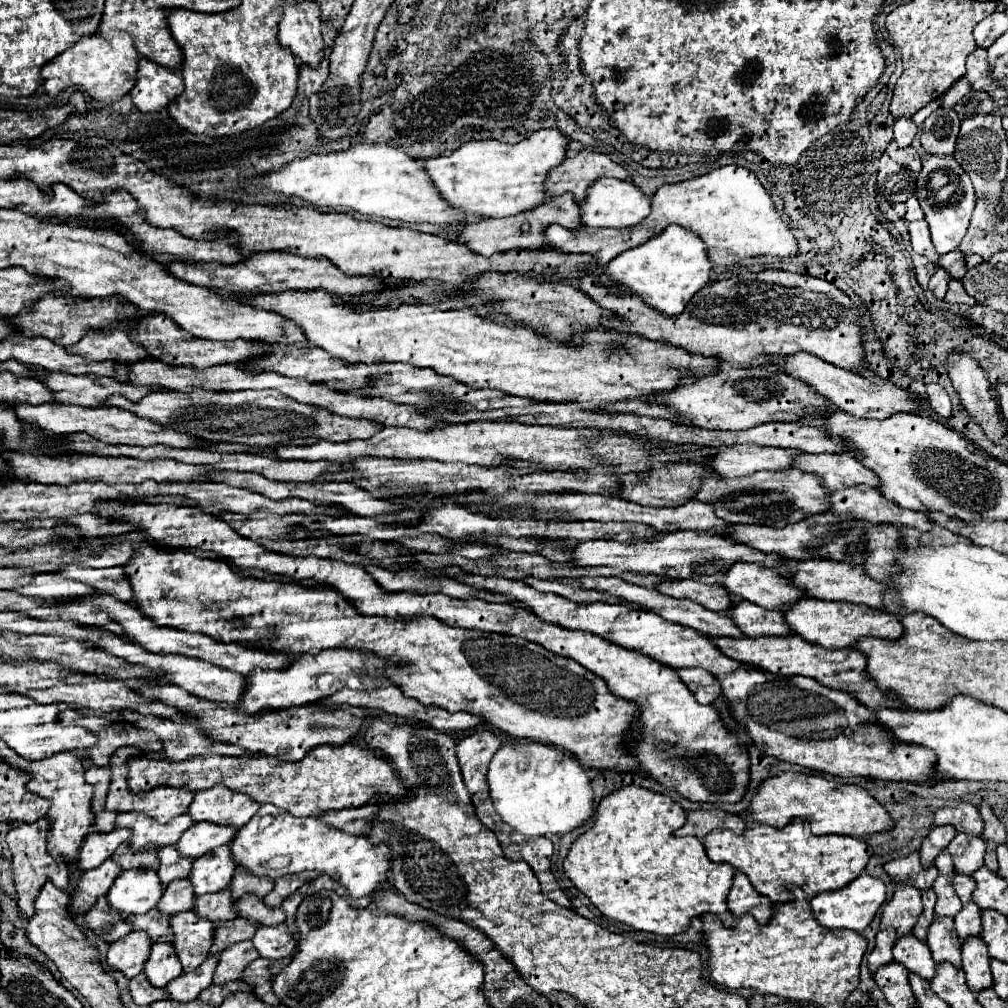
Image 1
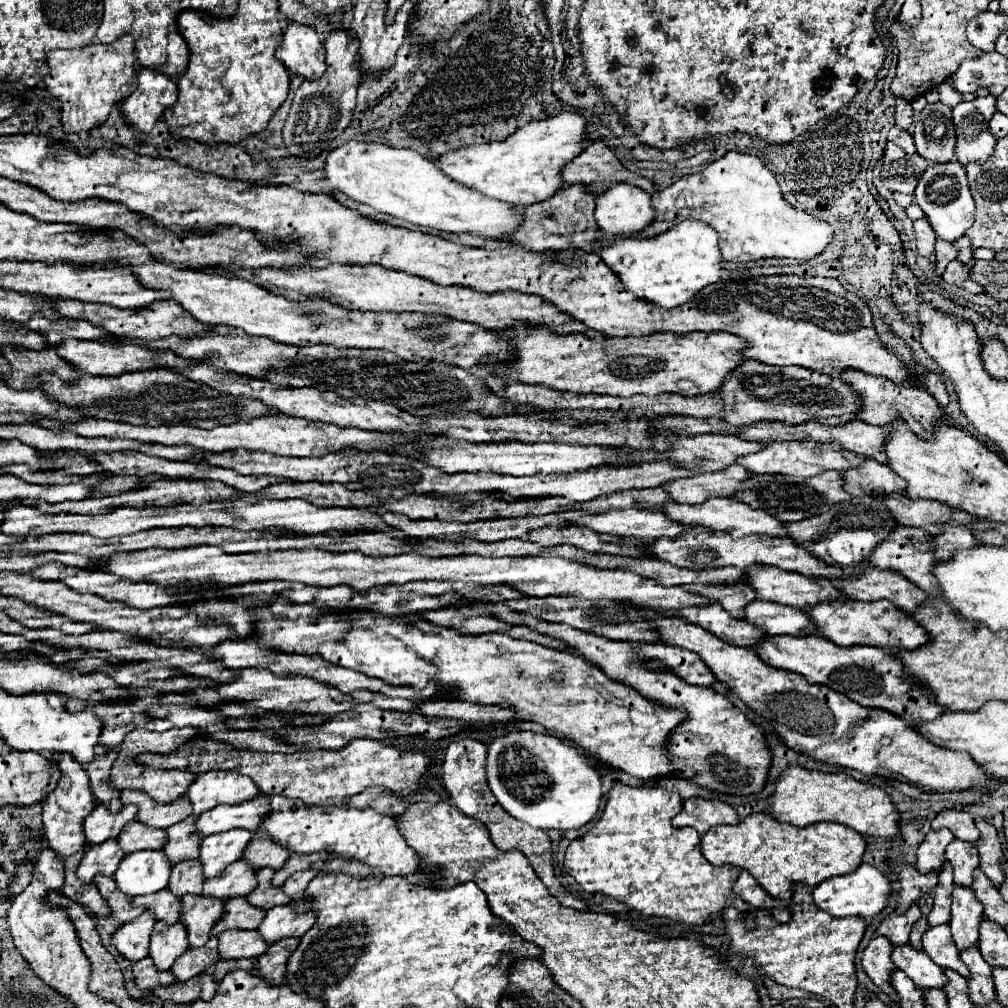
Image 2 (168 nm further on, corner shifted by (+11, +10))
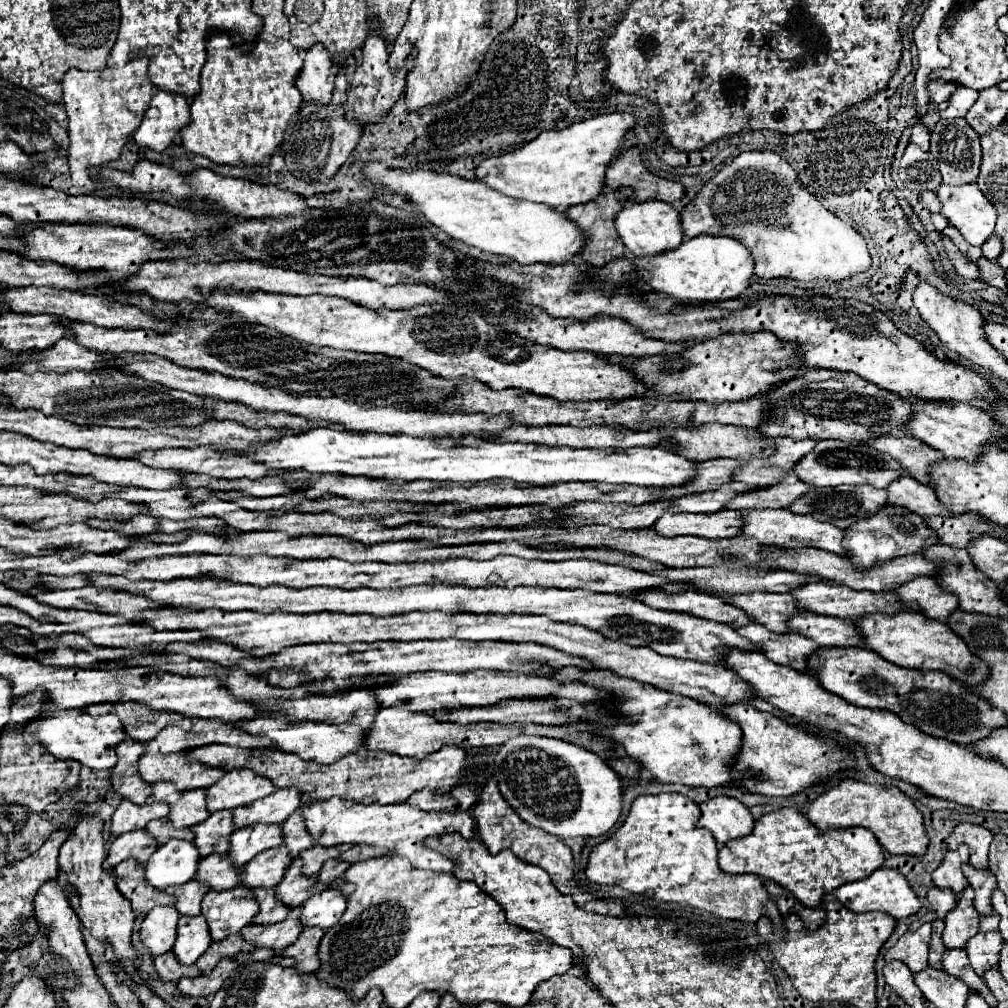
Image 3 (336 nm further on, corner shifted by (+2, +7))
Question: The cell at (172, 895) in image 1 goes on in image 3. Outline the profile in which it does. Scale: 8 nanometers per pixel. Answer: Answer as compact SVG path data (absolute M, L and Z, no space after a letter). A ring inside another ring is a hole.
M210 854L202 858L196 880L210 884L210 888L214 890L232 888L240 882L240 870L232 870L232 864L228 862L226 854Z

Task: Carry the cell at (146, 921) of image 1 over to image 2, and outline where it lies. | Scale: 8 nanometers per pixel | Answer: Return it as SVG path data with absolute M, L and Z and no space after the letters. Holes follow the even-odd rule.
M167 889L159 891L159 893L151 893L151 895L143 895L143 897L133 897L131 905L137 907L145 907L147 911L151 911L155 915L157 921L173 925L179 921L179 913L181 913L181 899L171 895Z

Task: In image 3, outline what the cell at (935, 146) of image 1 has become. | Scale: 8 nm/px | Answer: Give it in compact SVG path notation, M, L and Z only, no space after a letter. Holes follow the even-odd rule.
M954 118L954 120L940 120L932 130L932 142L930 142L930 152L936 156L940 172L942 172L942 182L950 186L960 186L960 184L974 184L980 172L980 162L982 162L982 146L980 146L980 136L968 126L964 118Z

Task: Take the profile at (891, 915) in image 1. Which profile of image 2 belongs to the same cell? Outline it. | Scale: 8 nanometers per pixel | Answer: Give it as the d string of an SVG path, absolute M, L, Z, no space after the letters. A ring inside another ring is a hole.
M913 903L903 915L897 915L895 911L881 921L877 927L877 935L885 935L893 945L903 945L909 943L909 931L911 925L921 917L921 911L917 903Z

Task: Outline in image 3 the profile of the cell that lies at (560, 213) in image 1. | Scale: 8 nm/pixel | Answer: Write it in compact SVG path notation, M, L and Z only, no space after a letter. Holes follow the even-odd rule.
M620 188L616 192L604 192L600 194L596 200L588 202L588 204L582 204L582 206L572 206L568 208L568 216L582 228L582 232L588 234L588 242L582 250L582 258L594 266L594 268L600 268L616 258L622 258L626 254L626 246L620 242L620 236L616 234L616 228L614 228L614 218L618 214L618 210L624 208L624 202L632 196L632 190L628 188Z

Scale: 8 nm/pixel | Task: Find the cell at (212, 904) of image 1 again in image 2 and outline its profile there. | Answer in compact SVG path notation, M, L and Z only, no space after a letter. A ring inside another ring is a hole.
M243 861L231 863L219 877L207 879L203 883L203 893L215 899L231 899L231 897L245 897L255 889L255 869L247 867Z

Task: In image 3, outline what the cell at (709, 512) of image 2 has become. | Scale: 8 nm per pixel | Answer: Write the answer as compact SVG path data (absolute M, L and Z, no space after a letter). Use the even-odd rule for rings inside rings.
M748 510L746 516L746 526L742 528L742 534L746 536L754 536L758 538L762 544L768 546L784 546L784 548L818 548L818 550L826 550L826 552L834 552L844 556L846 550L842 546L842 538L844 538L844 530L828 524L828 522L820 522L812 516L804 516L804 514L794 514L790 510Z

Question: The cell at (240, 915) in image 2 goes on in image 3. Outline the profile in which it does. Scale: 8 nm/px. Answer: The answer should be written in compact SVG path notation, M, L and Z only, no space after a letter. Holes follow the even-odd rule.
M256 888L254 894L256 894L256 900L260 904L260 912L254 918L254 922L258 922L258 924L276 924L276 922L284 920L286 914L290 912L288 906L284 906L282 902L276 902L276 888L274 890Z

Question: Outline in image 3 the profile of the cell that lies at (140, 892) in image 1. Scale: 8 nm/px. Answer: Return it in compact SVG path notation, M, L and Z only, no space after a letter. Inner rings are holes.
M170 840L146 862L146 880L158 890L184 884L196 876L200 858L202 856L192 842Z

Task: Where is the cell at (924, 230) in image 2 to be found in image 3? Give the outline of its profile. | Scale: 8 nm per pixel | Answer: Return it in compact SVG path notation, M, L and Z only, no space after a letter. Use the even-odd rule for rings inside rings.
M942 238L942 244L948 252L948 258L952 260L956 272L964 278L974 278L974 280L980 280L980 272L978 272L978 266L974 262L970 262L960 250L956 250L956 246L948 240L948 238Z

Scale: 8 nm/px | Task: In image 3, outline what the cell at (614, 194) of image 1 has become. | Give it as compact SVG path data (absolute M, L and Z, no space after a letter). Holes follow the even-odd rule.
M648 200L642 204L626 204L618 216L616 216L616 230L626 244L628 252L636 256L652 256L652 254L664 254L664 250L672 250L680 246L684 240L684 232L680 228L680 212L676 206L668 202Z

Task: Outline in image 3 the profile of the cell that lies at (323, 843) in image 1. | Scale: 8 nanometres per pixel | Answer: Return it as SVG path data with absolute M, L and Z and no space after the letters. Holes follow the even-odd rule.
M330 798L324 802L312 802L302 804L302 814L306 820L308 834L314 838L314 842L322 846L338 846L338 844L370 844L380 846L386 850L392 850L398 856L408 858L416 868L422 870L434 870L434 872L450 872L454 868L454 862L446 858L440 852L434 852L424 846L424 840L428 836L440 836L444 832L464 832L464 834L476 834L476 822L470 812L424 812L420 808L408 806L408 804L362 804L342 798Z

